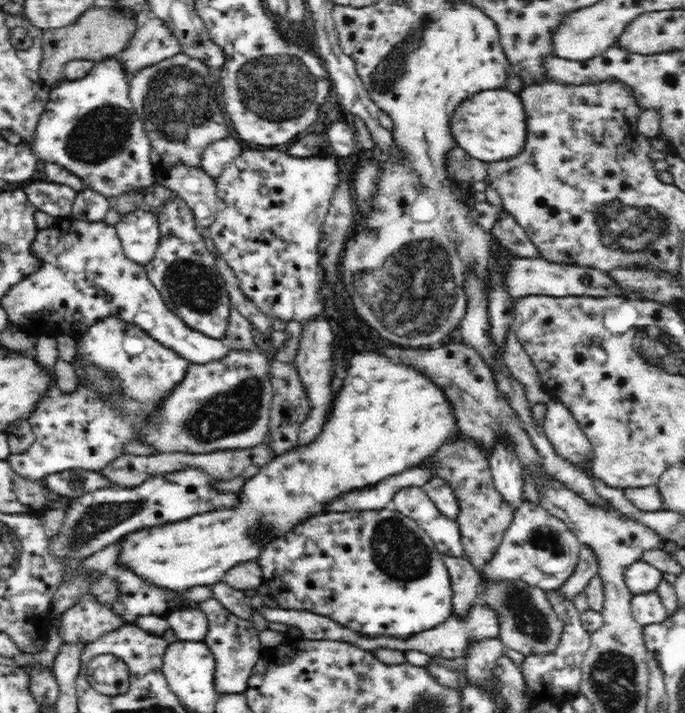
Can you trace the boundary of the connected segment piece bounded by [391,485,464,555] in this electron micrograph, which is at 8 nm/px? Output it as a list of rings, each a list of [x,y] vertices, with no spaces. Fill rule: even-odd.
[[[404,485],[393,492],[391,499],[398,511],[414,519],[432,537],[440,552],[464,555],[457,524],[440,514],[420,485]]]

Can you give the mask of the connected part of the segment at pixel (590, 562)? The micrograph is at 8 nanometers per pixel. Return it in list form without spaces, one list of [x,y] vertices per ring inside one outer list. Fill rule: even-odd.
[[[590,543],[581,544],[578,566],[575,576],[560,588],[570,599],[578,592],[584,591],[590,580],[601,572],[600,557]]]

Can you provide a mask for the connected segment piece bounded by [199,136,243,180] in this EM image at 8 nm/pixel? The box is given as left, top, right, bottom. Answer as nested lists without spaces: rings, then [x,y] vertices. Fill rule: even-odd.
[[[232,137],[209,142],[201,152],[199,166],[215,180],[222,171],[242,152],[240,144]]]

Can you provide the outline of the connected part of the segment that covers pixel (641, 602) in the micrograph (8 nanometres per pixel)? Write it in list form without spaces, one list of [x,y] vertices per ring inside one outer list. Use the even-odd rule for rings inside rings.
[[[655,590],[633,593],[631,613],[642,626],[664,622],[669,615],[666,605],[662,602],[662,597]]]

